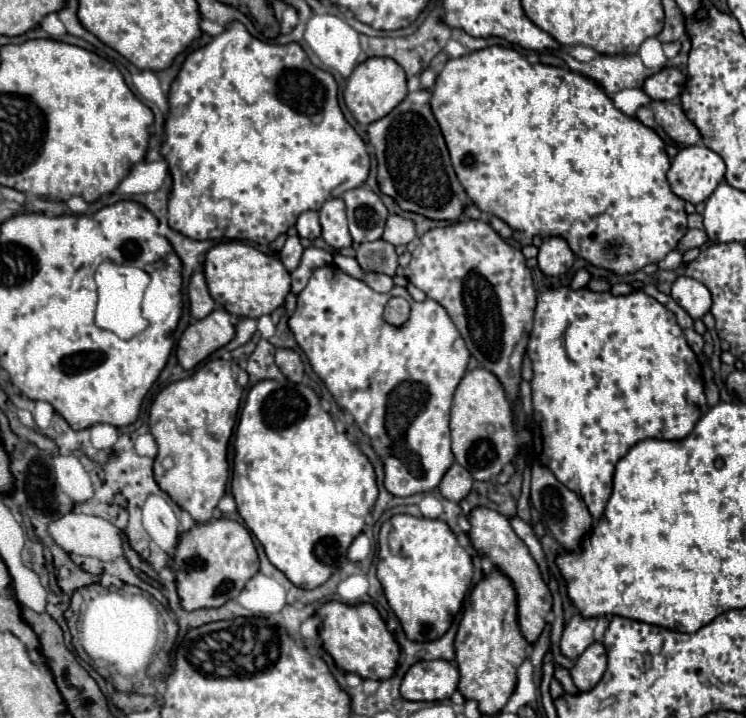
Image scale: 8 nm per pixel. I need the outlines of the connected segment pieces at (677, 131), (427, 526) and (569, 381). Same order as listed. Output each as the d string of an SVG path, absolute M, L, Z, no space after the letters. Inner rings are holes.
M649 102L647 106L641 106L637 110L635 118L655 130L665 142L693 146L701 140L699 130L685 118L679 104Z
M395 514L379 532L377 578L405 636L413 642L431 642L449 630L455 614L461 610L473 578L473 562L443 520Z
M547 288L537 296L535 324L527 354L533 362L535 458L553 470L559 482L581 494L593 518L603 514L611 494L613 466L633 444L647 438L685 438L685 434L693 430L697 418L709 410L701 364L689 348L675 314L645 292L615 296L611 292L591 292L589 288Z

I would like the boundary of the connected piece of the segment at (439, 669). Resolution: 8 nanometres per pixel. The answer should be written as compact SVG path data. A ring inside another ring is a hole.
M431 660L413 664L407 670L399 690L401 696L411 702L439 702L451 698L457 684L457 666L447 660Z

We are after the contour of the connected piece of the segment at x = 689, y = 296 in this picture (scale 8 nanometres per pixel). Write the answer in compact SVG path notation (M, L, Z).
M679 276L673 282L671 298L693 318L703 318L711 308L711 292L707 286L695 278Z

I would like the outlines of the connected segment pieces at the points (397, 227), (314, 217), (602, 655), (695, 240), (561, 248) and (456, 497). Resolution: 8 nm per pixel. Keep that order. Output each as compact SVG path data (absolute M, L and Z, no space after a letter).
M389 216L387 224L385 224L383 240L393 244L393 246L409 244L411 240L415 240L415 226L413 226L413 222L405 220L401 216Z
M307 210L307 212L299 214L295 228L297 228L299 238L309 238L309 240L313 240L313 238L321 236L319 214L317 214L317 212L313 212L313 210Z
M593 642L575 662L575 666L571 668L571 678L573 684L585 692L591 690L603 676L607 668L607 652L605 646L599 642Z
M687 230L685 236L677 244L677 250L683 254L683 252L687 252L691 248L699 248L705 240L707 240L707 234L703 230Z
M551 236L551 238L545 238L545 242L541 244L537 260L539 260L541 272L545 272L547 276L561 276L573 266L575 254L569 248L565 238Z
M453 464L453 466L445 472L445 476L443 476L441 484L439 484L439 490L441 490L441 494L443 494L447 500L459 502L459 500L463 500L463 498L469 494L471 484L473 484L471 474L469 474L463 466Z

